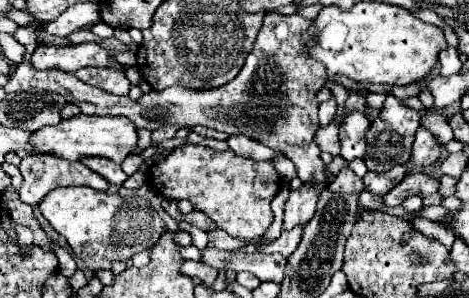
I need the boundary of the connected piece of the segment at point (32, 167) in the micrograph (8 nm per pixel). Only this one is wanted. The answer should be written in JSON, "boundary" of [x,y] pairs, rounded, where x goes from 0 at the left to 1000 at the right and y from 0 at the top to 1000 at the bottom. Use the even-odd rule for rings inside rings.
{"boundary":[[[58,520],[41,547],[41,574],[49,587],[49,628],[41,634],[41,668],[49,681],[62,681],[62,688],[79,688],[104,641],[113,641],[122,628],[181,621],[181,628],[194,628],[194,634],[207,634],[207,641],[232,641],[232,614],[215,587],[207,587],[203,574],[186,567],[168,540],[151,547],[151,540],[139,540],[139,534],[126,534],[126,527],[109,527],[109,520]]]}

